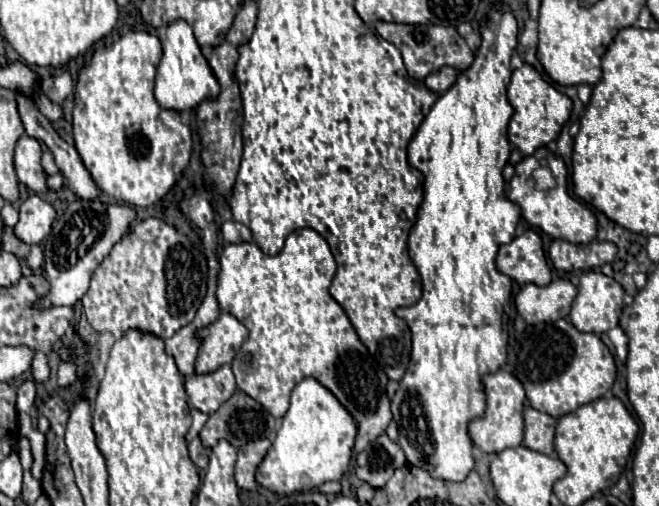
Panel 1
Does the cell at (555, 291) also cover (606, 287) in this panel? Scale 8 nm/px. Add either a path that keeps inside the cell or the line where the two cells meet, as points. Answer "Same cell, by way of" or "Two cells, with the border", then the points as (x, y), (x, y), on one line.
Two cells, with the border (568, 318), (571, 312), (573, 301), (576, 299), (576, 296), (578, 295), (577, 284)

